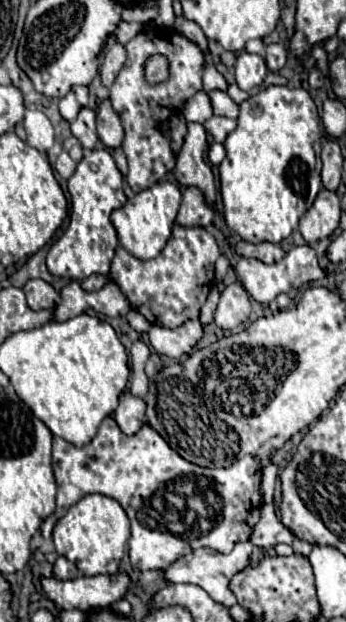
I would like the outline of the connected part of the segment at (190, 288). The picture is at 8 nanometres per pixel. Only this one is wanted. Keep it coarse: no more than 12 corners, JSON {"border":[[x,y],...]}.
{"border":[[172,228],[162,252],[122,246],[110,278],[150,324],[196,320],[220,250],[204,228]]}

